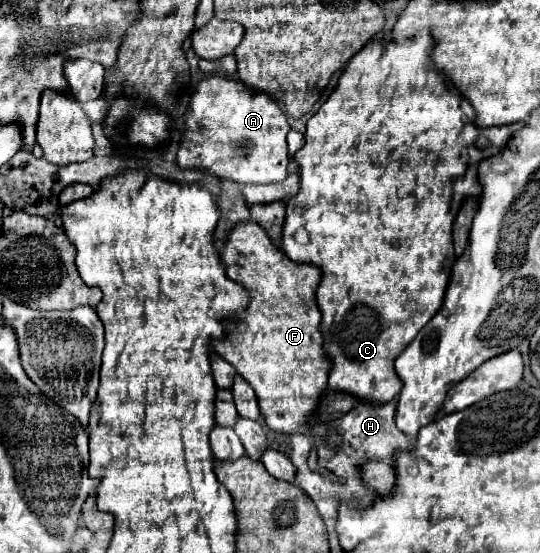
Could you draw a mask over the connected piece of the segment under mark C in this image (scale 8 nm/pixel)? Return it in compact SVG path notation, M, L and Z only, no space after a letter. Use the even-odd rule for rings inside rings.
M421 31L413 39L405 39L401 43L377 43L371 41L367 43L347 65L343 75L339 77L337 87L329 95L329 99L321 105L321 109L307 121L307 131L305 131L305 145L293 155L293 161L299 165L299 193L295 197L287 199L287 215L285 215L285 225L283 225L283 243L281 249L287 253L291 261L297 263L309 263L321 269L323 277L321 283L315 291L317 307L323 315L321 319L321 333L323 333L323 349L327 359L331 361L331 371L329 371L329 389L341 391L347 395L353 395L355 399L361 401L373 401L373 403L383 403L383 401L393 401L399 391L399 377L393 369L393 361L401 351L415 339L419 329L439 311L447 281L451 275L451 267L455 261L453 253L453 239L451 239L451 227L455 213L461 207L461 201L465 195L479 195L481 193L481 183L477 177L477 165L481 159L487 159L495 153L499 153L509 135L523 127L523 123L515 125L505 125L505 127L491 127L491 129L481 129L475 125L475 109L471 103L465 100L453 85L447 85L445 77L433 69L431 63L431 47L433 39L429 31Z

